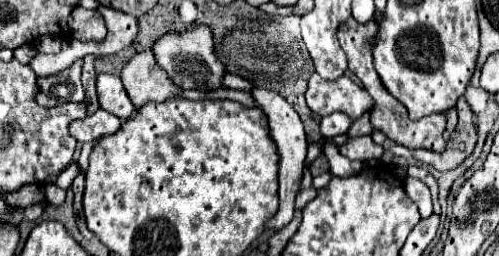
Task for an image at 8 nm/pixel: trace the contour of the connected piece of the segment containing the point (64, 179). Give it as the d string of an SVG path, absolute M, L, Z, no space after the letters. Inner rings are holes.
M73 162L73 164L69 164L67 170L63 170L63 172L55 178L55 184L59 184L61 188L69 188L71 182L73 182L73 178L75 178L77 174L79 174L79 164Z

